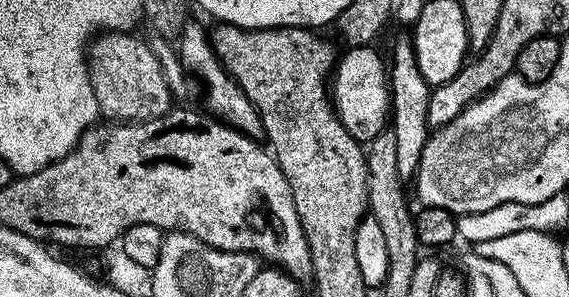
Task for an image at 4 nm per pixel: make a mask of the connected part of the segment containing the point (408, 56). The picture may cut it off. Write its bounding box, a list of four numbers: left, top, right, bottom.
[388,37,432,180]

